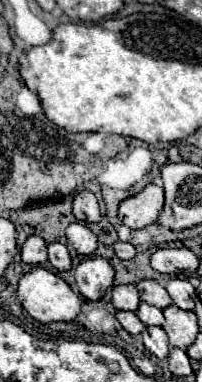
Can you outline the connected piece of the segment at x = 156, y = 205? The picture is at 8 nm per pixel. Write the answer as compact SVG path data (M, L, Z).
M147 185L141 193L125 199L119 205L119 219L129 229L143 229L157 221L163 211L163 187Z

